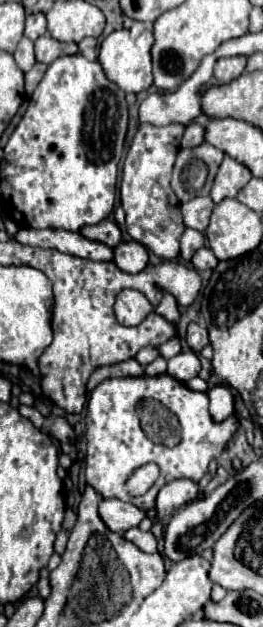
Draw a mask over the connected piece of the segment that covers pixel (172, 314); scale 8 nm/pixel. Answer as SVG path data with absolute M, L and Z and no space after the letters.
M165 295L163 301L155 307L155 311L159 311L159 315L163 315L167 321L177 323L179 321L179 309L177 309L177 301L171 295Z

